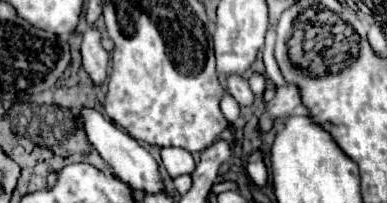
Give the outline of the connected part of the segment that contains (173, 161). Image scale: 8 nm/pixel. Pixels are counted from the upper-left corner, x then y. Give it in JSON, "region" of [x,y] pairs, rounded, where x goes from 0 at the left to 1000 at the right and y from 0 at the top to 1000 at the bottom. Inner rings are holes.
{"region":[[[421,729],[416,788],[442,877],[457,877],[468,857],[494,857],[504,837],[499,768],[488,749],[478,749],[473,729]]]}

